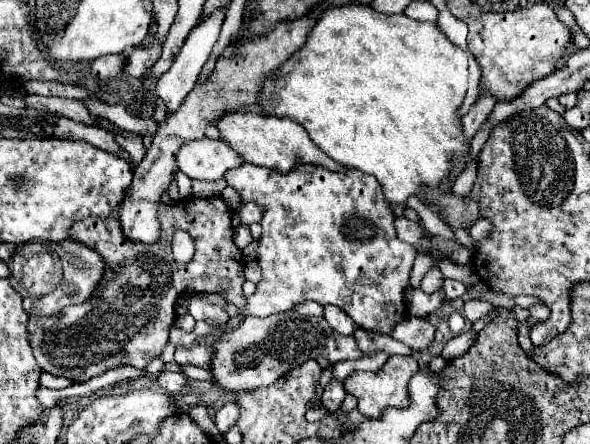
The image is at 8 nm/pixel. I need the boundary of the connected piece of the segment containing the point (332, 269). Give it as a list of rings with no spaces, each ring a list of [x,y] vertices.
[[[241,163],[239,167],[227,171],[225,175],[227,183],[241,195],[243,201],[255,201],[257,205],[263,207],[263,219],[259,221],[261,227],[263,227],[263,235],[259,239],[259,267],[263,269],[263,279],[257,283],[257,291],[255,295],[251,295],[247,299],[247,307],[245,311],[241,313],[243,317],[247,315],[253,315],[253,317],[269,317],[273,313],[285,313],[285,311],[291,311],[293,307],[305,303],[305,301],[315,301],[319,305],[337,305],[341,307],[361,329],[365,331],[375,331],[375,333],[391,333],[391,329],[407,317],[407,311],[405,311],[405,301],[403,301],[403,295],[405,295],[405,289],[409,287],[409,273],[411,273],[411,267],[413,267],[413,259],[417,255],[417,251],[399,241],[397,239],[397,233],[395,233],[395,215],[391,213],[391,207],[387,205],[385,197],[383,197],[383,191],[381,191],[381,185],[375,177],[367,175],[367,173],[361,173],[357,169],[347,169],[347,171],[339,171],[339,173],[333,173],[325,167],[319,167],[319,165],[313,165],[313,163],[297,163],[291,173],[275,173],[267,167],[259,167],[259,165],[253,165],[253,163]]]

